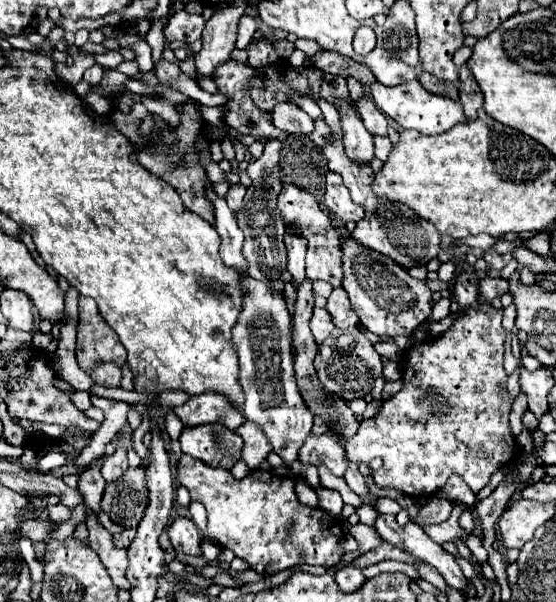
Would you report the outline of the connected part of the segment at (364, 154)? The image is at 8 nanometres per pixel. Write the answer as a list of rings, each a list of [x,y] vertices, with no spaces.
[[[347,101],[337,103],[337,111],[341,117],[343,143],[345,143],[347,155],[355,161],[369,163],[373,159],[373,135],[365,129],[361,117]]]

